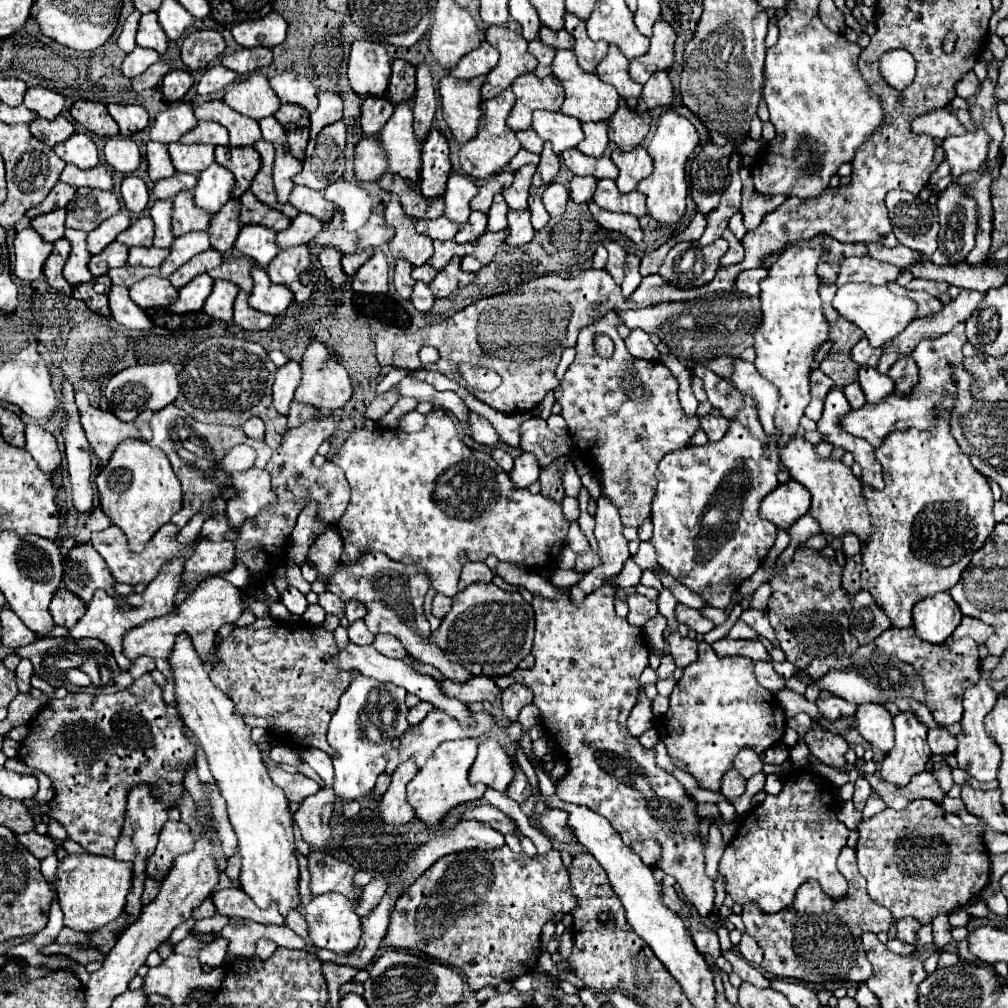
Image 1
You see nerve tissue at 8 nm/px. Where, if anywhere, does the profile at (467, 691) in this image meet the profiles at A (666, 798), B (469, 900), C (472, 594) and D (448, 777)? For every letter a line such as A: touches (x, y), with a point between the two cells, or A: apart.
A: touches (496, 684)
B: apart
C: touches (483, 675)
D: apart

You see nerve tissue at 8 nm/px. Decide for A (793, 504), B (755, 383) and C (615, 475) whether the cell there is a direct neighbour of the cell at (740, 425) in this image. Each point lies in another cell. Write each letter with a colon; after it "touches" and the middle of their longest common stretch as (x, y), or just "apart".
A: touches (759, 509)
B: touches (756, 412)
C: touches (656, 477)

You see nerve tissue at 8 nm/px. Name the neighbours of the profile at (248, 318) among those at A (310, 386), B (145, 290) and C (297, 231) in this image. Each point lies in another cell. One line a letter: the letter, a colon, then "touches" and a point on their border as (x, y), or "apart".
A: apart
B: apart
C: apart

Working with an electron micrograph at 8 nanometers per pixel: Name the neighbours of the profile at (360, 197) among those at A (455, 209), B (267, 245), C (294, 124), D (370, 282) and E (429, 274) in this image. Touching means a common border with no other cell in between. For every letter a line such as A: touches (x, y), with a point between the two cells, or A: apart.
A: apart
B: apart
C: apart
D: apart
E: apart

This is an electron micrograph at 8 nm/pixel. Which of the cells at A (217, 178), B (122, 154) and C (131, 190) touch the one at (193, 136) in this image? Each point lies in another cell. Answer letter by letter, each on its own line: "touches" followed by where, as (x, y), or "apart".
A: apart
B: apart
C: apart

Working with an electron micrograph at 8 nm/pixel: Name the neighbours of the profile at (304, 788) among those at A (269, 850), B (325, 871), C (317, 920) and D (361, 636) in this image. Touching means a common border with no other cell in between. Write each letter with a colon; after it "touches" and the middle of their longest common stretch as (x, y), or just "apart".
A: touches (278, 786)
B: apart
C: apart
D: apart

